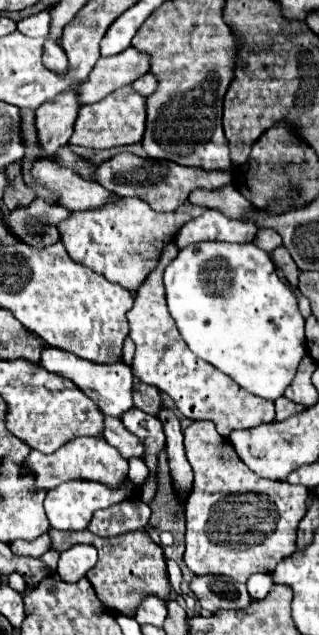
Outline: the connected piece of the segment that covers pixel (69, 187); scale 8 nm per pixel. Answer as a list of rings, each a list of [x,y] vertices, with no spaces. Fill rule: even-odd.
[[[36,161],[32,173],[36,181],[40,181],[42,185],[56,193],[58,203],[72,211],[98,209],[100,205],[106,205],[114,197],[98,183],[82,179],[76,173],[72,173],[72,169],[64,169],[52,161]]]

